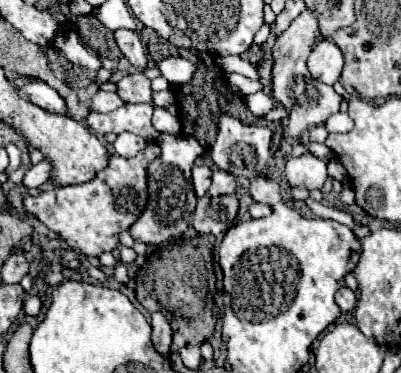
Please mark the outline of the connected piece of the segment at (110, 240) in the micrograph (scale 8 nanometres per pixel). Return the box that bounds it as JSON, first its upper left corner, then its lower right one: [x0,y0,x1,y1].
[25,142,161,256]

